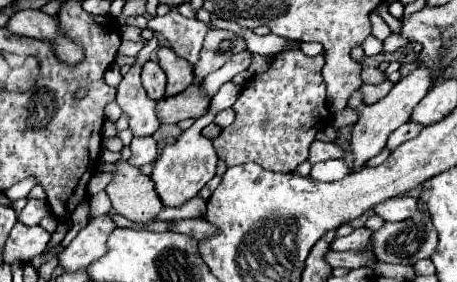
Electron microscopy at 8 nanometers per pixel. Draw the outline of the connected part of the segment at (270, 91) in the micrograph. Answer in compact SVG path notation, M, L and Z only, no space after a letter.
M287 50L275 56L269 70L263 74L255 74L241 90L237 102L233 104L235 110L235 122L227 128L223 128L221 136L213 140L215 150L219 152L219 158L227 162L227 166L255 162L265 170L273 172L291 172L297 164L307 160L307 152L311 142L315 140L315 134L329 126L331 112L327 108L325 98L325 82L321 78L321 70L325 64L325 52L317 56L305 56L301 50Z

